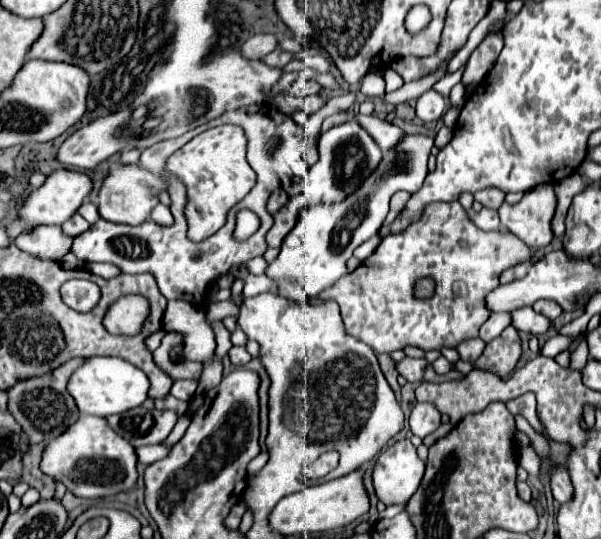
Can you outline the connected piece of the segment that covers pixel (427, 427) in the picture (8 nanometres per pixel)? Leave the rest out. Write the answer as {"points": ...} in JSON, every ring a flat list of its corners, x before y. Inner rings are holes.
{"points":[[417,404,409,416,409,430,413,436,425,438,435,432,441,424,441,414,431,408,431,404]]}

